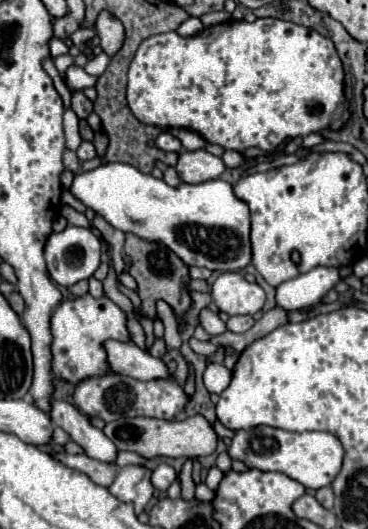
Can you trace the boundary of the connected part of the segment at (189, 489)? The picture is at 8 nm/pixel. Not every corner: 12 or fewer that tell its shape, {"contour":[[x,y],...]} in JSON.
{"contour":[[191,460],[181,470],[183,498],[195,496],[195,484],[191,480]]}

